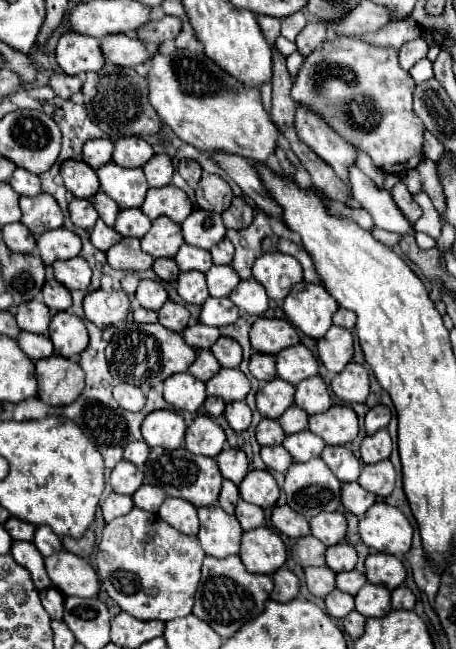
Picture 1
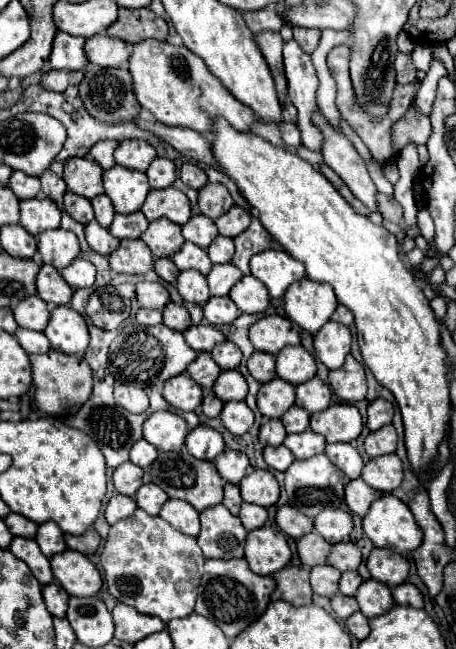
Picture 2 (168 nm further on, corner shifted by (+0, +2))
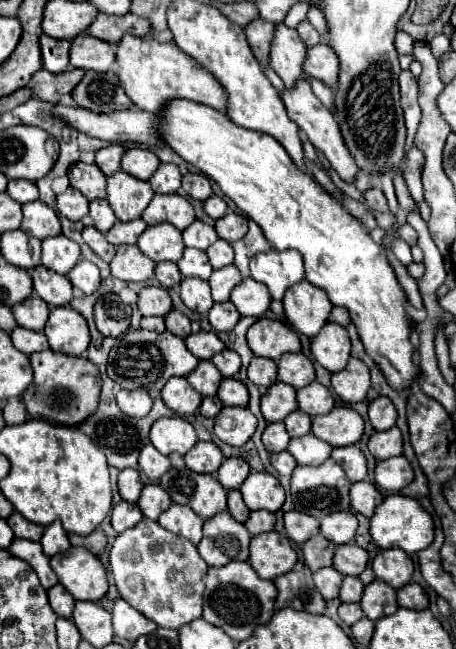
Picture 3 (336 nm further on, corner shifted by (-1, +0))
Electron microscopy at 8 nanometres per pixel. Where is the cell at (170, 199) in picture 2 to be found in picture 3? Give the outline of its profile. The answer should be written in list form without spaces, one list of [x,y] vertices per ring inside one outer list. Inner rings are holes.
[[[154,194],[152,202],[148,204],[148,208],[142,214],[142,220],[152,226],[152,224],[160,224],[160,222],[170,222],[174,224],[178,230],[184,230],[188,224],[192,224],[196,220],[194,216],[194,208],[192,204],[180,196],[180,194]]]

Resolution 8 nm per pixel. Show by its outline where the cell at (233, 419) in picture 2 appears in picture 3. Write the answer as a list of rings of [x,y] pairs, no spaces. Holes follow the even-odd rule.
[[[224,406],[214,420],[214,434],[230,444],[242,446],[246,444],[256,430],[256,416],[248,408],[240,406]]]

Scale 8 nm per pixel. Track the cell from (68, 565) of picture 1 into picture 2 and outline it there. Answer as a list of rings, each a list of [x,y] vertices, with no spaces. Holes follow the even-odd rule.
[[[71,548],[55,554],[51,558],[51,568],[55,580],[71,594],[71,596],[95,596],[103,580],[99,578],[97,566],[81,552],[75,552]]]

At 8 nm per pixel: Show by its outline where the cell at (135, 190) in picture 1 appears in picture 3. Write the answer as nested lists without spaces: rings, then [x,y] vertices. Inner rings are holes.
[[[118,170],[108,178],[108,202],[116,218],[122,222],[140,218],[152,196],[154,192],[148,182],[136,180],[124,170]]]

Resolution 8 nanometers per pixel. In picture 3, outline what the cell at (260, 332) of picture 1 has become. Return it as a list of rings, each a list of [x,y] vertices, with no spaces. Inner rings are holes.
[[[260,318],[248,330],[248,344],[254,356],[278,360],[284,352],[300,352],[298,334],[280,320]]]

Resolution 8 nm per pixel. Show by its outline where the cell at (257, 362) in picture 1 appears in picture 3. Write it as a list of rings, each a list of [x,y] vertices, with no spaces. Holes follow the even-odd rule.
[[[254,356],[248,366],[248,380],[254,382],[258,388],[266,390],[276,382],[276,362],[270,358]]]

